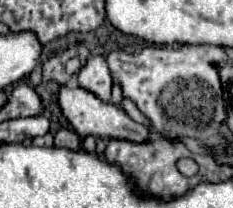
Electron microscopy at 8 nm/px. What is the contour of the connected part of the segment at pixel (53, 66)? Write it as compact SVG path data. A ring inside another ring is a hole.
M72 46L68 50L60 50L48 58L48 62L42 64L42 80L44 82L56 82L58 86L64 86L70 80L70 74L66 72L66 62L70 58L78 56L80 62L84 64L88 58L88 48L86 46Z

